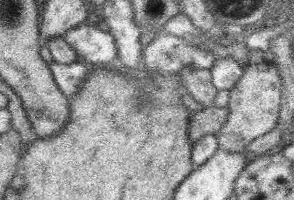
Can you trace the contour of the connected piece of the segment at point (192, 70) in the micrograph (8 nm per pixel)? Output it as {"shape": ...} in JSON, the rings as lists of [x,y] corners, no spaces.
{"shape":[[[187,64],[177,73],[183,90],[203,106],[213,106],[218,89],[213,85],[210,70],[197,65]]]}

